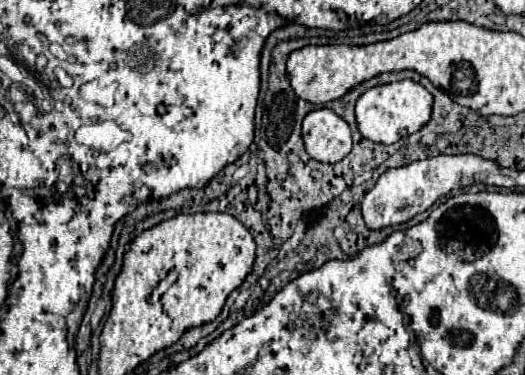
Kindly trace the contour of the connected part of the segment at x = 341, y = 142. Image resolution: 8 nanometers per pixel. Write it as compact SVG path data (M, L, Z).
M321 107L303 119L305 151L321 163L337 163L351 151L351 129L331 109Z

